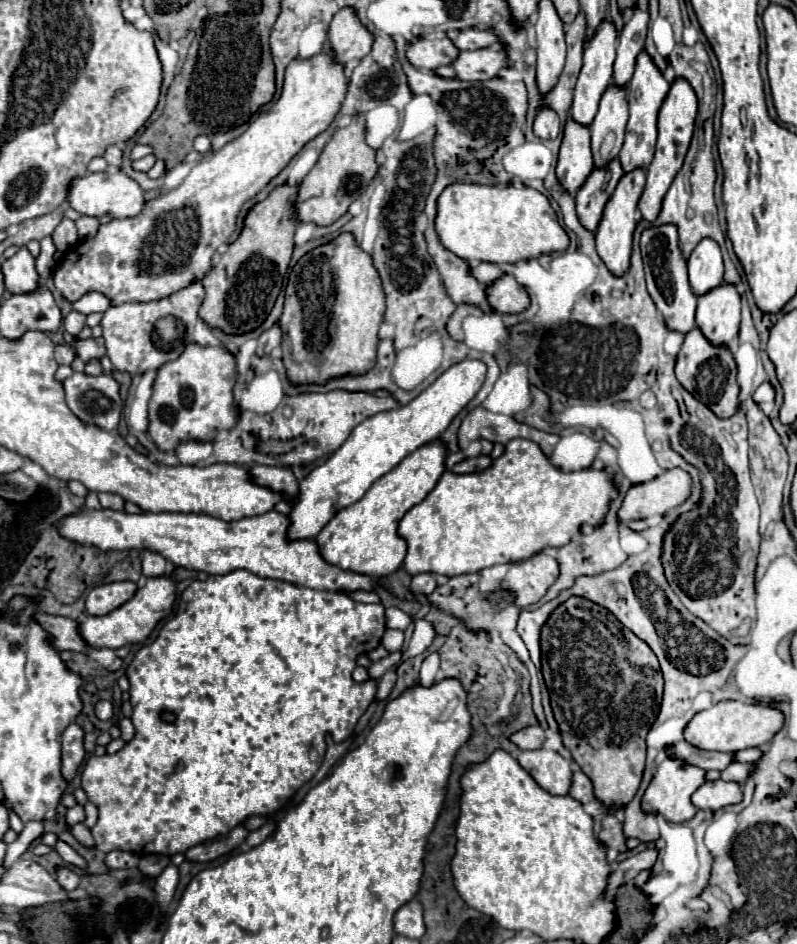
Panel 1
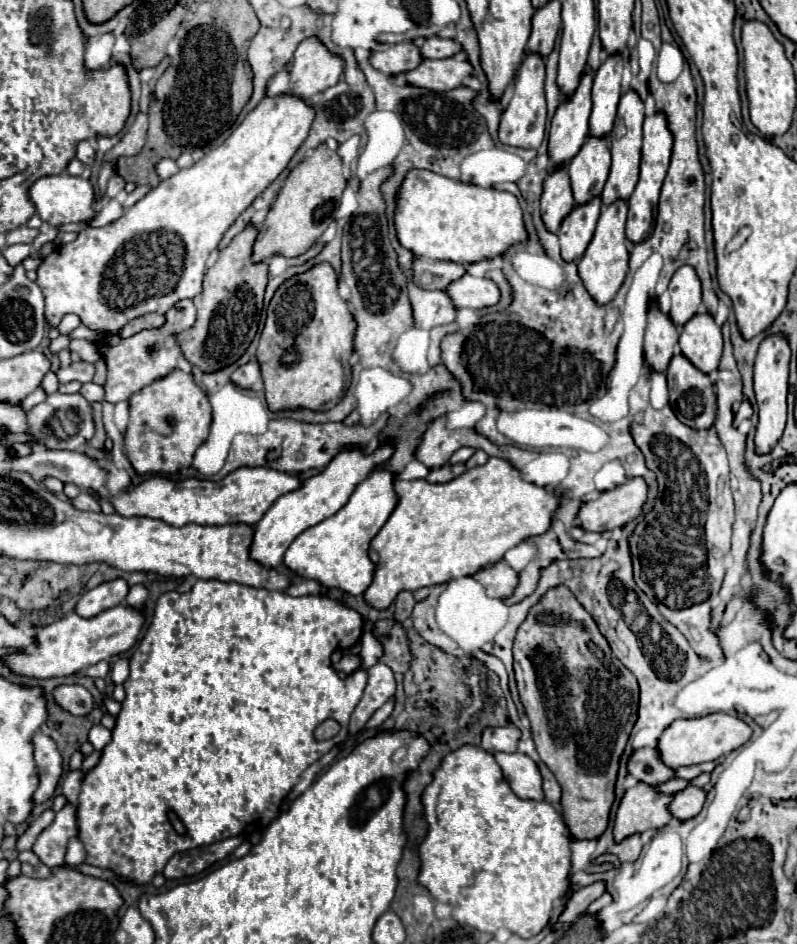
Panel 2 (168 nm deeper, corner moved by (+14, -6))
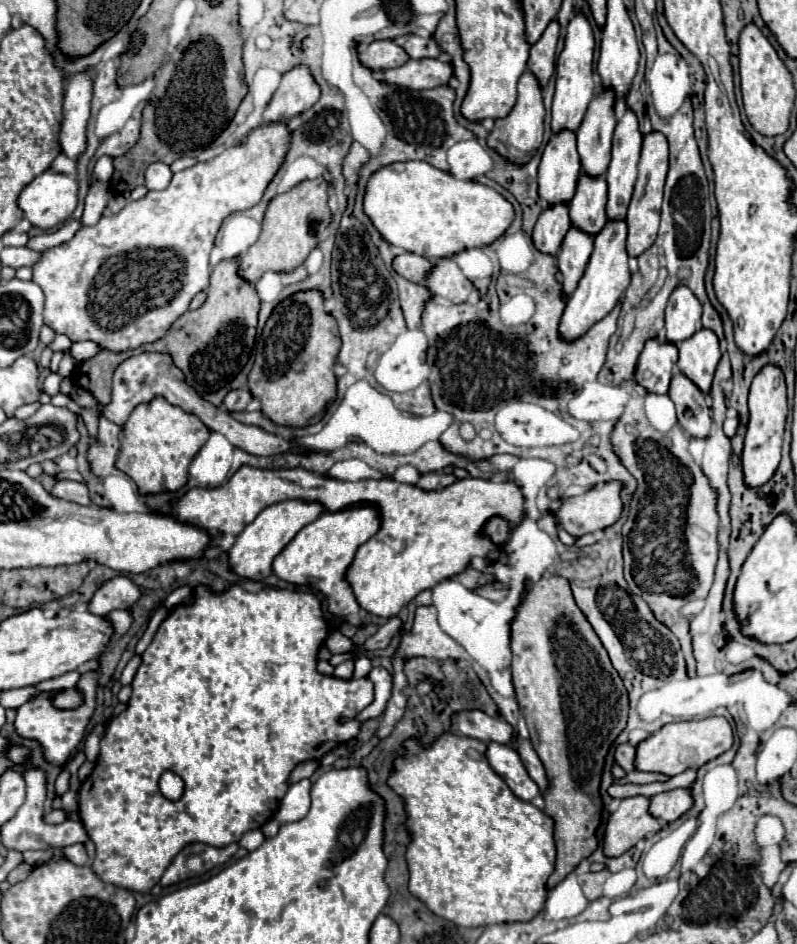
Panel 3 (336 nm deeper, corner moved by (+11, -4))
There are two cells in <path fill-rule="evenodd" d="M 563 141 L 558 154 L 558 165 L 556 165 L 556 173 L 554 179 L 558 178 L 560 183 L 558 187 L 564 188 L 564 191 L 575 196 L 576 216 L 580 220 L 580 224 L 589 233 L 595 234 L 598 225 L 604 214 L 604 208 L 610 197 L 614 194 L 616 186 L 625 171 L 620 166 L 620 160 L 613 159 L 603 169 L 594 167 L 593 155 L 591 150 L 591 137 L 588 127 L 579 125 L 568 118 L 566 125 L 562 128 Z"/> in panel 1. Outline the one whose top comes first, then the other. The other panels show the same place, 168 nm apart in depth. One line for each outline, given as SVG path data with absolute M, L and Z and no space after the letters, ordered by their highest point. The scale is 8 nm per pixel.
M568 118L566 125L562 128L563 141L560 147L560 154L558 154L558 165L556 165L556 173L553 175L554 179L558 178L560 183L558 187L564 188L564 191L569 194L576 194L584 185L586 179L595 169L593 162L593 155L591 150L591 137L588 127L579 125Z
M613 159L603 169L595 168L575 196L576 216L589 233L595 234L604 214L604 208L614 194L625 171L620 160Z

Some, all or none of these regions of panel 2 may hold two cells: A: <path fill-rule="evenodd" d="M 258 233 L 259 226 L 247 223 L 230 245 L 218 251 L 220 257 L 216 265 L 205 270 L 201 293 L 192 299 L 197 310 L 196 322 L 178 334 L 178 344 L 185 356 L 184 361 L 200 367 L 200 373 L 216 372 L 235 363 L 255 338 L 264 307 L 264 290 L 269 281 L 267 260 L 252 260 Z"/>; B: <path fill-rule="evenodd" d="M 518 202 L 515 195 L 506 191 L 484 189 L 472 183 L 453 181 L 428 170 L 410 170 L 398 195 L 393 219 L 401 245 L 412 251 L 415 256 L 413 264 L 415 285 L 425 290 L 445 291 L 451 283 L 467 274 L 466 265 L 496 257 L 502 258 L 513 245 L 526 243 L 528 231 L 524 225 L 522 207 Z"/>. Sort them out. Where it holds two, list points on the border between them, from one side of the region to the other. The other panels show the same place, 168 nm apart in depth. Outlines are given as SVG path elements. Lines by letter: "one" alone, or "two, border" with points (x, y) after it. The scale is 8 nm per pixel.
A: one
B: two, border (415, 258), (423, 256), (434, 260), (450, 260), (465, 266)

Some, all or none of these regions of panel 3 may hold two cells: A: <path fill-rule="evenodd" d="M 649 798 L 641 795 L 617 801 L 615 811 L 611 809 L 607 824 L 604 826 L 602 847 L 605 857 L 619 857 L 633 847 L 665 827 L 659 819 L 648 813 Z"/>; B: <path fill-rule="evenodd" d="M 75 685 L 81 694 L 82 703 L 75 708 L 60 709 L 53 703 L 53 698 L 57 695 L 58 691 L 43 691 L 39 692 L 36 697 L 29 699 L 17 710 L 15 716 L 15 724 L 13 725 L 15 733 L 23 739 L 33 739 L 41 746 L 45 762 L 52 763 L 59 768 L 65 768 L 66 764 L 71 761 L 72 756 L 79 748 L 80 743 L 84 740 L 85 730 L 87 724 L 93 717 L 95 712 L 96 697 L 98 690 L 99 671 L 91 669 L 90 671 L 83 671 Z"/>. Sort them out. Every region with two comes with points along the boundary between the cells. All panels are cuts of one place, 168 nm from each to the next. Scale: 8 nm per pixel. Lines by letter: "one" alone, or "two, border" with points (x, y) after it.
A: one
B: one

